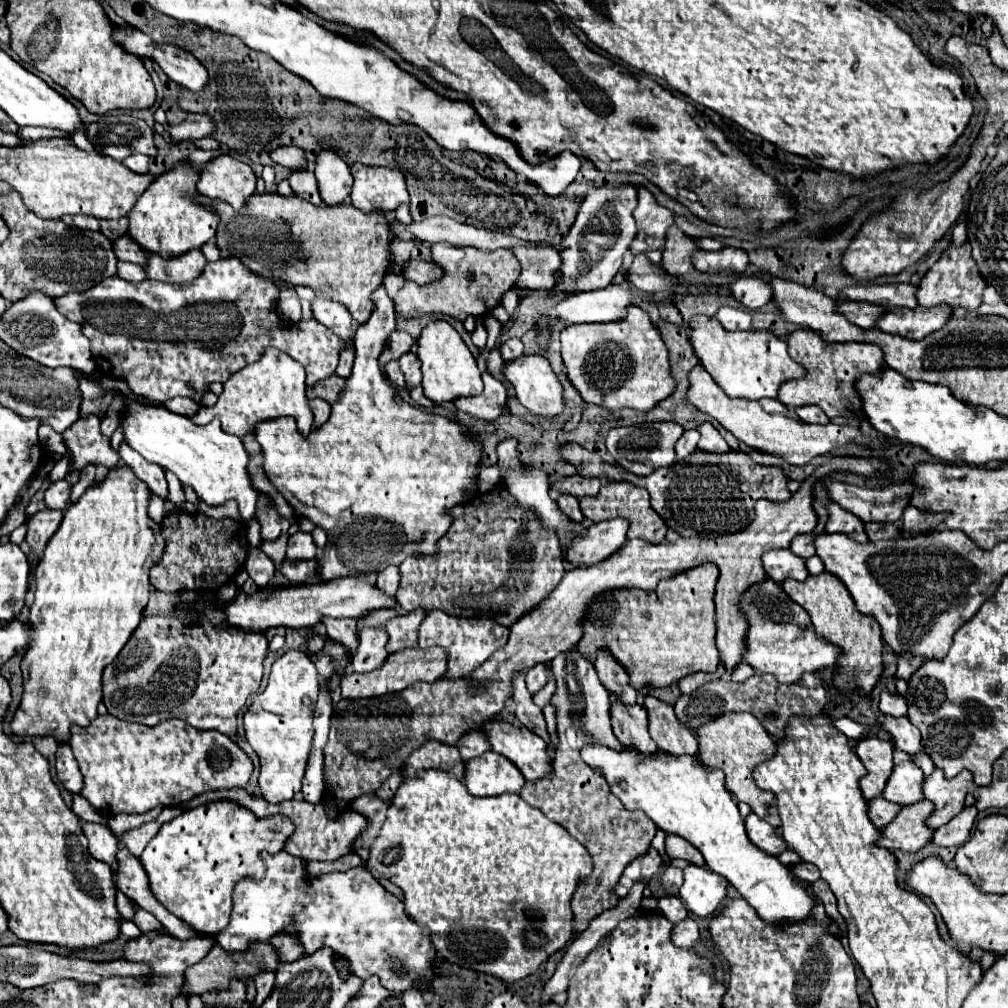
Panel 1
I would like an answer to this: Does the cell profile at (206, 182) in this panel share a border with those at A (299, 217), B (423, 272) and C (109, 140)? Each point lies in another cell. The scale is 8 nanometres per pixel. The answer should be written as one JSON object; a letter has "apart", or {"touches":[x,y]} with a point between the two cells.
{"A":{"touches":[228,203]},"B":"apart","C":"apart"}

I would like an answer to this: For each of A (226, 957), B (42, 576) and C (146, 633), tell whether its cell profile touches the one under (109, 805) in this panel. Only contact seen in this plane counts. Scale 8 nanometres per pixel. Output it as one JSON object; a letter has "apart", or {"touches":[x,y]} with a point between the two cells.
{"A":"apart","B":{"touches":[79,725]},"C":{"touches":[171,718]}}

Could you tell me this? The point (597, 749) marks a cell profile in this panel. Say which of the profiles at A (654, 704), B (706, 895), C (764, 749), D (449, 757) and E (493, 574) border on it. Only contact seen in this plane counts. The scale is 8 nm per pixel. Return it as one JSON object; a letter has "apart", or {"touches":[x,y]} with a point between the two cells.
{"A":{"touches":[675,754]},"B":{"touches":[718,874]},"C":{"touches":[724,778]},"D":"apart","E":"apart"}

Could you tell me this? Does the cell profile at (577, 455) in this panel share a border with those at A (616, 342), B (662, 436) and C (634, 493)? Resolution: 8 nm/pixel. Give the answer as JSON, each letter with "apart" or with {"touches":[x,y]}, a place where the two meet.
{"A":"apart","B":{"touches":[642,475]},"C":{"touches":[648,494]}}

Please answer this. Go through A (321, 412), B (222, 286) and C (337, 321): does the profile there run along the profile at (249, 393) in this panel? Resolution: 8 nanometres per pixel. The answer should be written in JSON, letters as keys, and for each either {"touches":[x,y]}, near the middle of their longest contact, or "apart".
{"A":{"touches":[311,412]},"B":{"touches":[262,354]},"C":"apart"}

